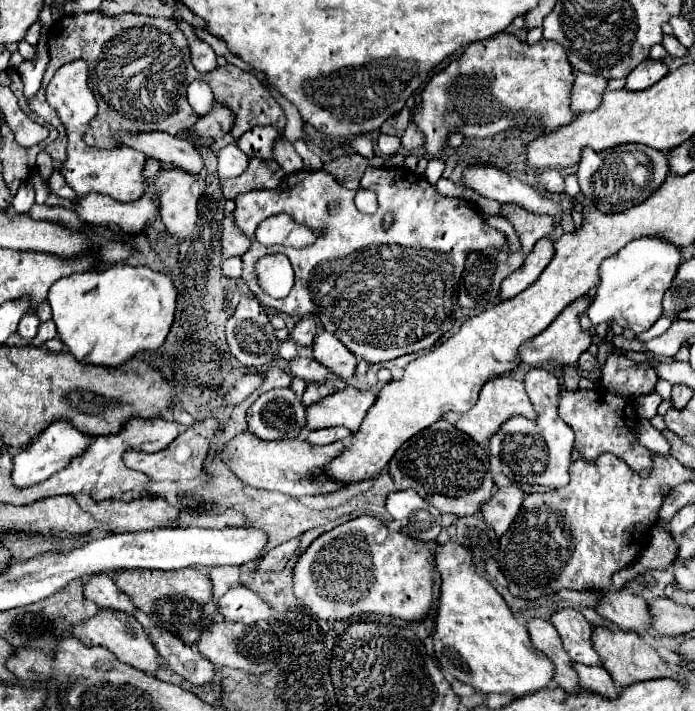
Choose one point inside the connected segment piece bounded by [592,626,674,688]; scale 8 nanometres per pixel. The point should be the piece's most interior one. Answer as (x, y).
(628, 658)

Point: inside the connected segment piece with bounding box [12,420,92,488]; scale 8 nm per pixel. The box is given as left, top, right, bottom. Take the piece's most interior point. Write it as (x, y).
(60, 442)

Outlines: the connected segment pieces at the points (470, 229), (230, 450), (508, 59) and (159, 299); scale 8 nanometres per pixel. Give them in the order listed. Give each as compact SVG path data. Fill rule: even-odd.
M368 168L360 180L360 188L374 190L378 196L378 212L374 216L366 216L356 210L354 206L354 190L348 190L340 186L332 174L318 170L318 172L296 172L282 180L282 184L276 190L258 190L252 194L242 194L236 198L236 210L234 218L238 228L244 230L244 234L252 240L250 250L242 256L244 268L242 268L242 280L250 288L250 292L258 298L262 306L276 308L280 312L286 312L290 316L312 316L318 314L324 328L340 338L340 342L356 356L364 358L366 362L386 362L394 360L404 354L412 354L424 348L434 346L446 332L452 330L454 324L454 310L458 308L458 282L460 274L464 270L464 262L468 254L482 248L496 248L496 250L508 250L506 236L488 226L482 218L480 210L462 198L446 198L440 196L438 190L424 180L422 176L410 172L408 168ZM386 212L394 214L394 224L390 230L382 228L382 218ZM274 214L290 214L296 222L322 228L326 230L324 236L320 236L314 244L304 248L284 248L284 254L294 266L294 286L290 294L284 300L270 298L262 292L262 288L256 282L254 276L254 264L258 258L270 254L270 248L256 242L254 232L256 226Z
M242 432L234 436L228 444L224 444L218 458L232 470L232 474L242 480L244 484L252 488L264 488L264 490L276 490L288 496L314 496L314 494L326 494L336 492L340 484L332 482L326 476L316 476L314 470L326 466L340 450L344 448L342 442L332 442L326 446L316 446L306 440L294 438L294 440L274 440L266 442L256 438L252 432Z
M500 32L500 34L496 34L496 36L492 36L492 38L488 38L488 40L484 40L484 42L476 42L476 44L472 44L472 46L468 46L466 50L464 50L464 54L458 58L458 60L452 60L444 70L440 70L438 74L434 74L432 76L432 80L426 84L426 88L422 90L422 108L420 110L416 110L414 112L414 122L420 126L420 130L426 134L426 140L424 140L424 148L426 148L426 152L428 152L428 156L440 156L440 152L442 152L442 148L444 148L444 144L446 144L446 138L448 138L448 134L452 134L452 132L462 132L466 138L492 138L492 136L496 136L496 134L500 134L500 132L504 132L504 130L510 130L512 126L532 126L532 128L542 128L544 132L554 132L554 130L558 130L558 128L562 128L562 126L568 126L578 114L576 112L572 112L570 110L570 92L572 92L572 84L574 84L574 68L572 68L572 64L568 62L568 58L566 58L566 52L564 52L564 48L558 44L558 42L552 42L552 40L540 40L540 42L536 42L534 46L530 46L528 42L522 42L518 36L514 36L514 34L508 34L508 32Z
M116 264L108 270L90 270L56 280L48 292L48 302L52 306L52 318L58 326L58 336L76 360L96 366L120 366L138 352L156 350L166 340L174 322L176 296L178 292L168 274L156 272L148 266Z

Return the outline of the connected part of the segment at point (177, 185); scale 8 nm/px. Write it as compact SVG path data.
M162 166L154 180L154 190L166 230L178 240L186 240L196 226L198 200L204 192L204 182L178 166Z

